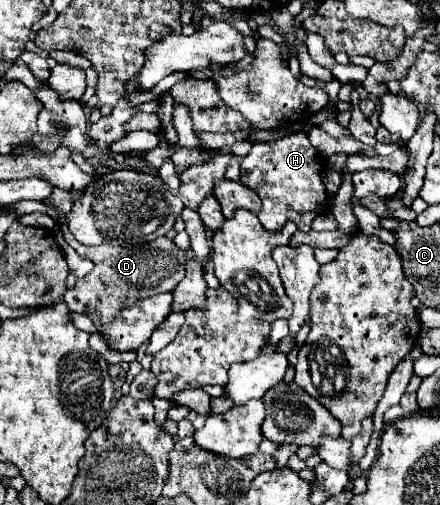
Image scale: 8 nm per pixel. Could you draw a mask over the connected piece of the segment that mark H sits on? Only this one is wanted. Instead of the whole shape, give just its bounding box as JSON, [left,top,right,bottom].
[241,131,327,231]

